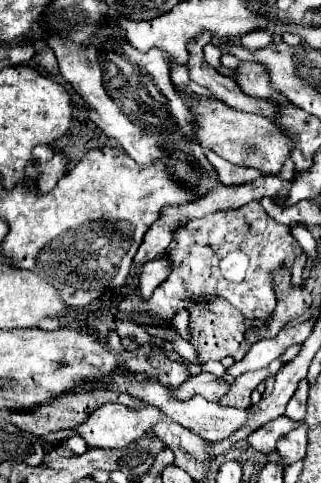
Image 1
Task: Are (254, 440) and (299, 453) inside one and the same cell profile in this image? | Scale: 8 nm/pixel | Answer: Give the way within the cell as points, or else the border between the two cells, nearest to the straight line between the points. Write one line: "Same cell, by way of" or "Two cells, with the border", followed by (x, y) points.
Two cells, with the border (276, 448), (279, 439), (281, 439), (281, 437), (287, 436), (287, 433), (290, 433), (293, 429), (296, 429), (300, 425), (300, 422)

